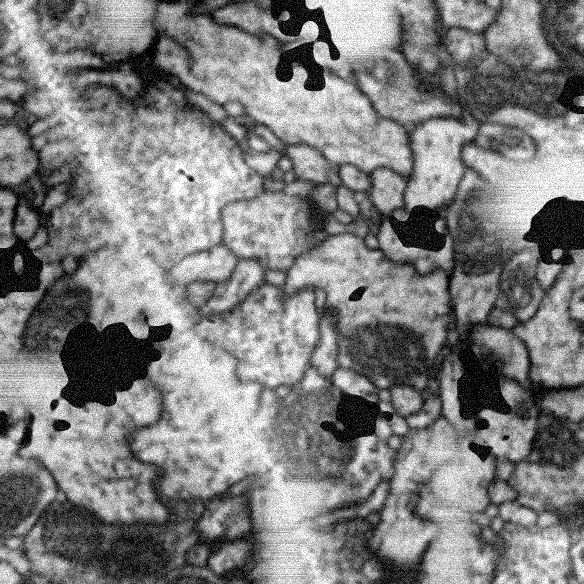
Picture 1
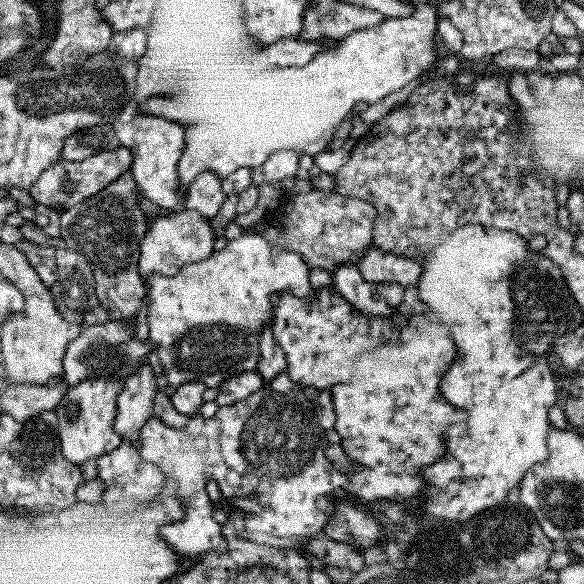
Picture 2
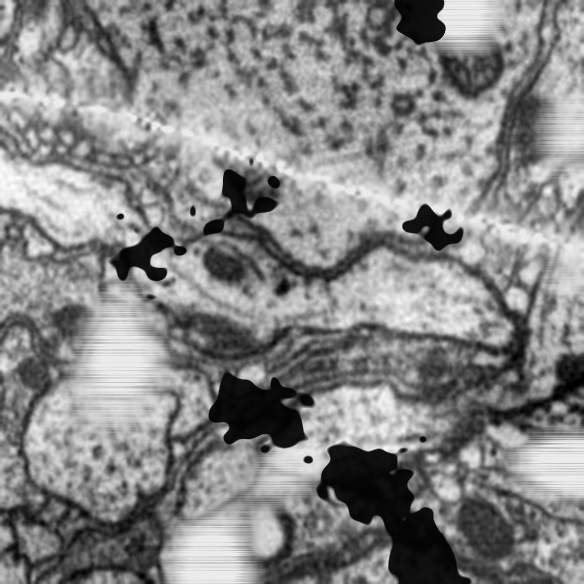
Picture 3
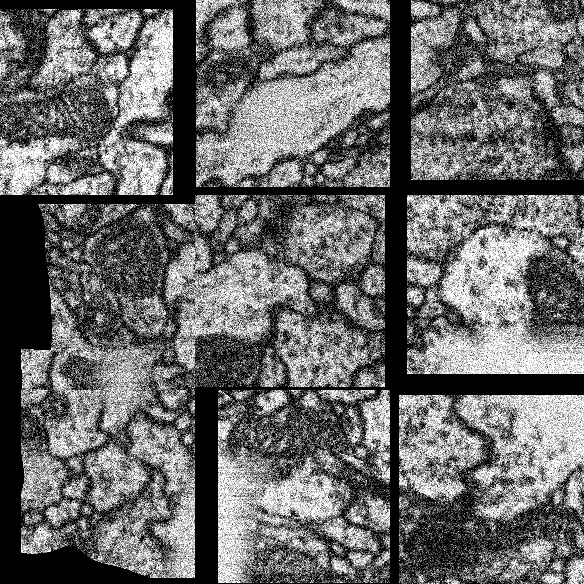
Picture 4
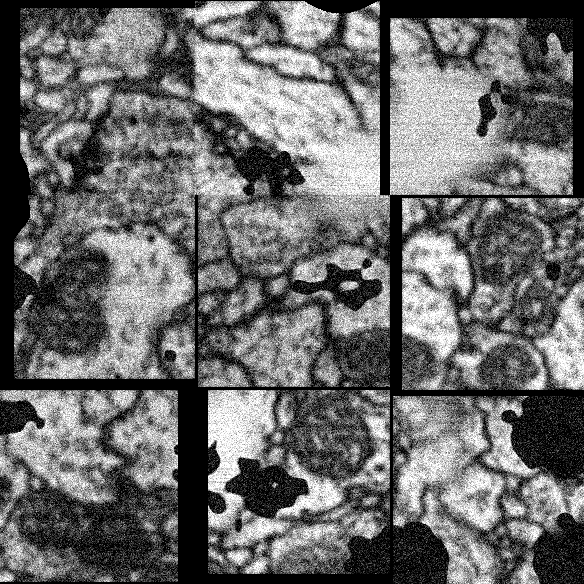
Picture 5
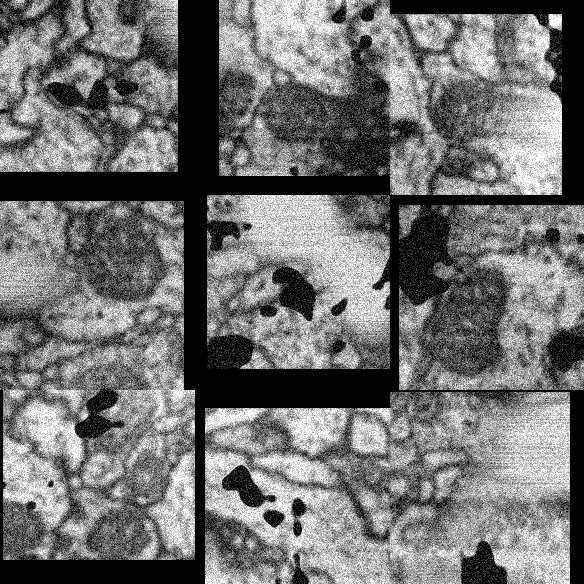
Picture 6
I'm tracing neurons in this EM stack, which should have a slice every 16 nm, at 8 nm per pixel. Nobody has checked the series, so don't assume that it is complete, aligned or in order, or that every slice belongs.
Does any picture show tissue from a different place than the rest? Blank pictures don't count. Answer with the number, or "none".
3

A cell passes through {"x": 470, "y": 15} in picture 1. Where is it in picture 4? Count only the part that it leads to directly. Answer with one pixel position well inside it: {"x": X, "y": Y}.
{"x": 116, "y": 34}

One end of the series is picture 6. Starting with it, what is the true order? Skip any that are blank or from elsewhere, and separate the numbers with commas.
6, 5, 4, 2, 1

